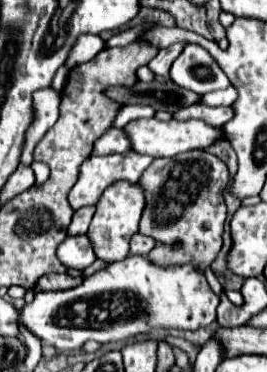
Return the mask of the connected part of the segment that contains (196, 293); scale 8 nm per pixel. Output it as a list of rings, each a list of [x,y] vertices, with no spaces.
[[[126,256],[122,262],[114,262],[104,270],[84,278],[84,282],[70,290],[52,290],[52,292],[36,292],[32,302],[26,302],[20,308],[20,322],[26,330],[38,336],[42,342],[54,346],[58,352],[78,350],[86,340],[96,342],[112,342],[122,340],[134,334],[146,334],[152,328],[184,328],[196,330],[208,326],[216,320],[218,296],[210,290],[202,272],[192,266],[170,266],[160,268],[150,264],[144,256]]]

